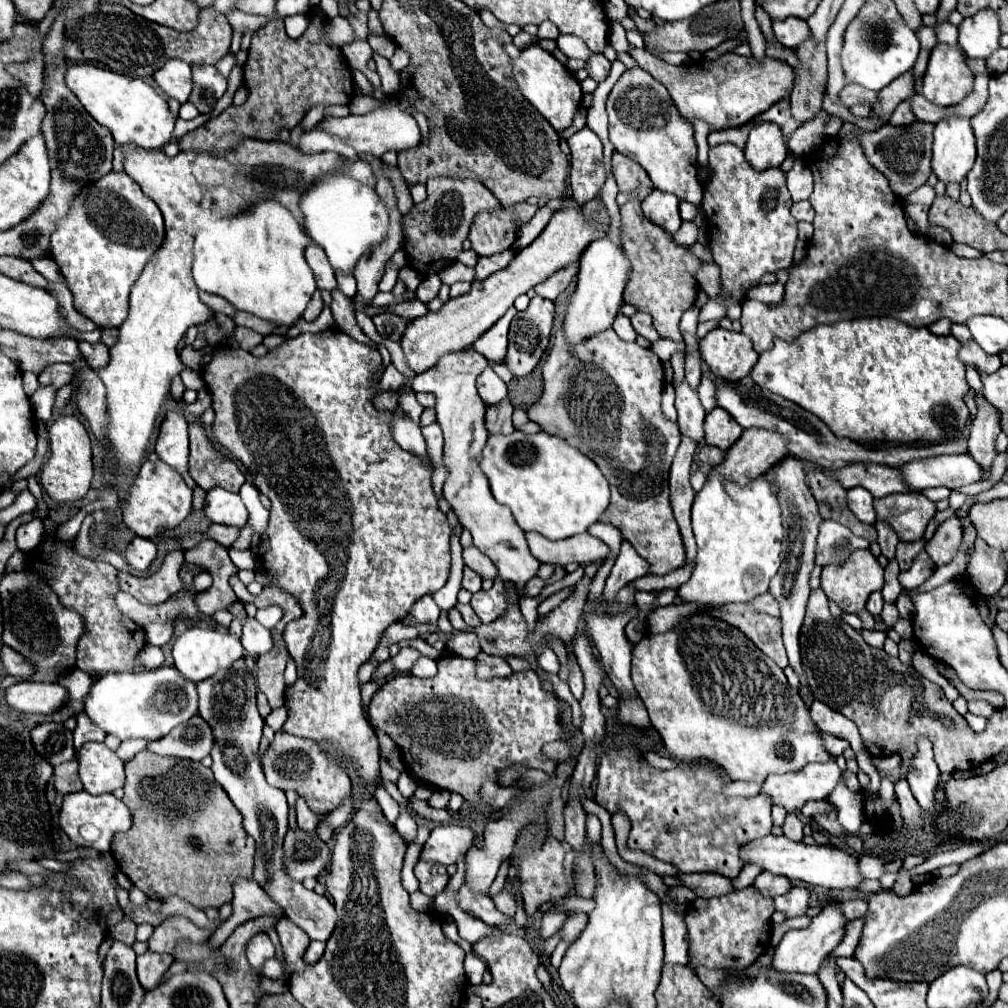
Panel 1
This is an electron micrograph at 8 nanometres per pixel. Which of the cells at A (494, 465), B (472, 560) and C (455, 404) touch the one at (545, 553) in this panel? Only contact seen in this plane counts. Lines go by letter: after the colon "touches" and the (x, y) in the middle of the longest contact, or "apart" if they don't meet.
A: touches (555, 540)
B: apart
C: touches (530, 549)

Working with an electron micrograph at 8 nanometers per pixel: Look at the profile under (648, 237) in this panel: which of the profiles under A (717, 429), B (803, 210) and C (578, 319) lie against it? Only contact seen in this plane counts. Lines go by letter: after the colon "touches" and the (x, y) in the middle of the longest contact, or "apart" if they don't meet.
A: apart
B: apart
C: touches (631, 270)

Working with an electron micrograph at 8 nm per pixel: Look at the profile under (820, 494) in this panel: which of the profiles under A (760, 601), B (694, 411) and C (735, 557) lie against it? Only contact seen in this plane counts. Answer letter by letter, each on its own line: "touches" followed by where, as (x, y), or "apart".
A: apart
B: apart
C: apart

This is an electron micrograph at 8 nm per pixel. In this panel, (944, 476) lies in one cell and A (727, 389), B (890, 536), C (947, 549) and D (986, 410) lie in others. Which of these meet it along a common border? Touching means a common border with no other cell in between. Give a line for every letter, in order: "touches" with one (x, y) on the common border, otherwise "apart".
A: touches (923, 458)
B: apart
C: apart
D: touches (976, 459)

